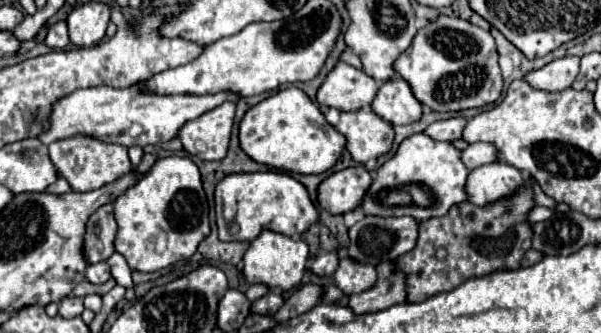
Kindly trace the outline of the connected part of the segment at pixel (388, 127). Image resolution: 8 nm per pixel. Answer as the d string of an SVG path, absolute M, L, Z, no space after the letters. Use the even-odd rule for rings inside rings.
M369 107L341 113L337 131L345 135L347 151L357 163L377 159L389 153L393 147L393 125L377 117L377 113L373 113Z

